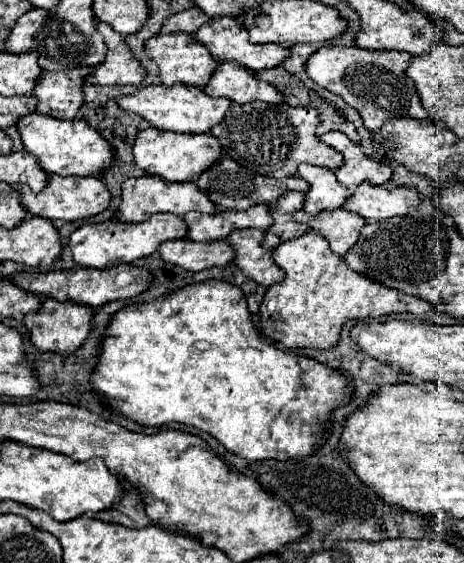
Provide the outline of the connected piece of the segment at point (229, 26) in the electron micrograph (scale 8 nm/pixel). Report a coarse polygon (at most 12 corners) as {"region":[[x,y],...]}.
{"region":[[215,17],[195,37],[215,61],[277,67],[283,45],[249,43],[243,21]]}

